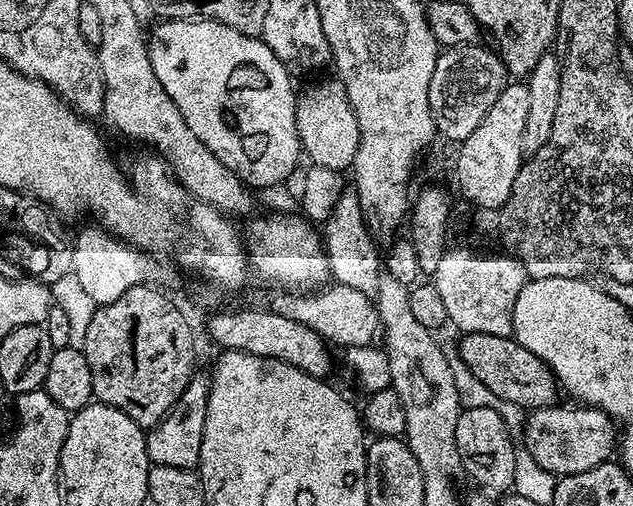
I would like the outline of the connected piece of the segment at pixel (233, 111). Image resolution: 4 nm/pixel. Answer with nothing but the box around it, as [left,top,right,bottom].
[147,20,303,188]

